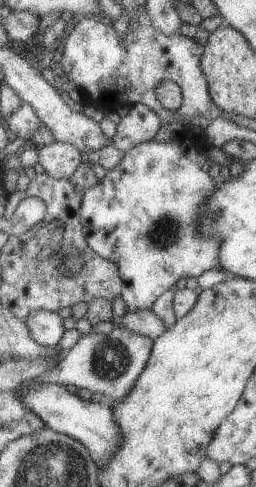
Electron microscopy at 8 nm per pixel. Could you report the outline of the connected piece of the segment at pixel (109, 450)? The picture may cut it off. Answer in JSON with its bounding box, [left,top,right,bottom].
[19,384,121,468]

